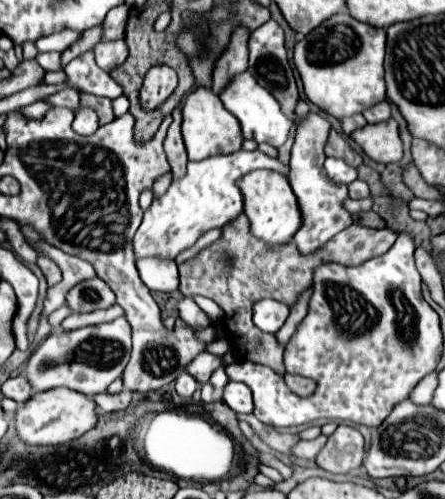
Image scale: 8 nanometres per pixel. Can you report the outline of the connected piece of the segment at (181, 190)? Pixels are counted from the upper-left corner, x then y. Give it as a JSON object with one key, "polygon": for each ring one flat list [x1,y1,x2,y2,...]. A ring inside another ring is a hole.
{"polygon":[[235,151,229,155,209,157,203,161,187,163,187,175,179,181,173,181,167,193,151,203,151,207,143,215,143,223,135,233,133,247,135,257,165,257,175,259,179,251,191,247,201,233,213,227,223,227,225,223,233,221,239,213,243,213,243,197,235,185,239,177,253,169,273,169,283,175,289,173,279,159,267,157,265,153,257,151]]}

